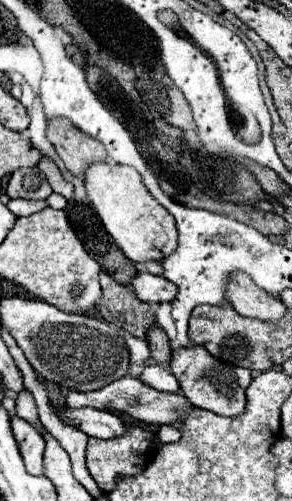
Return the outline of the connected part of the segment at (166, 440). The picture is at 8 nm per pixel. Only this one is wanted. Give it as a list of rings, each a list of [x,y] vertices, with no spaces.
[[[164,424],[160,426],[158,430],[158,438],[162,444],[170,444],[170,442],[176,442],[180,438],[180,430],[176,426],[170,426],[170,424]]]

